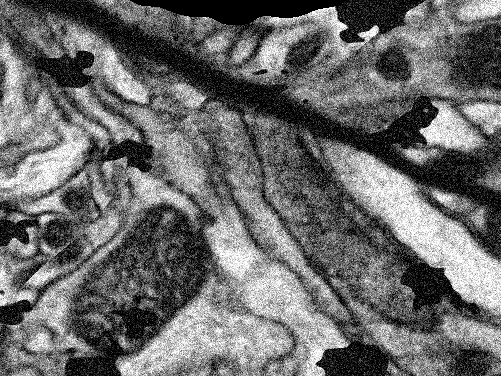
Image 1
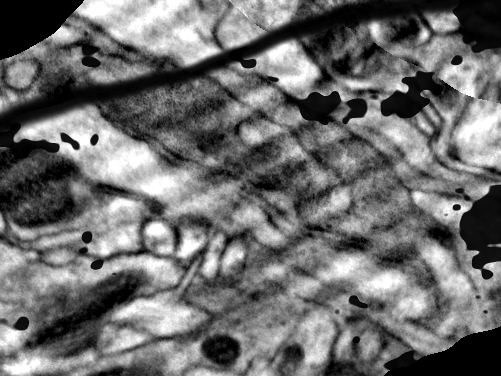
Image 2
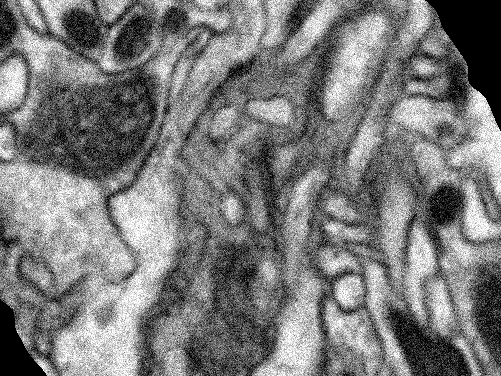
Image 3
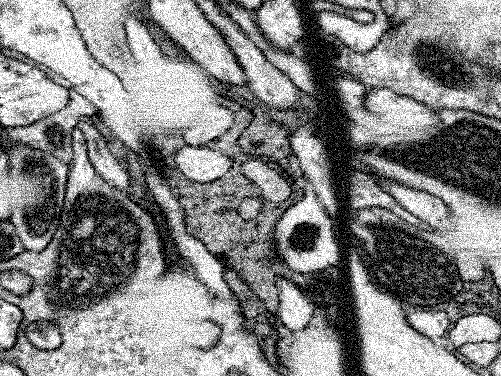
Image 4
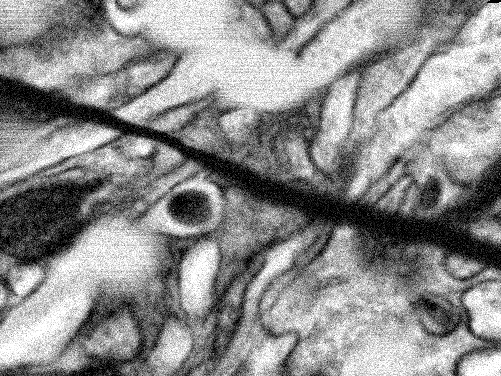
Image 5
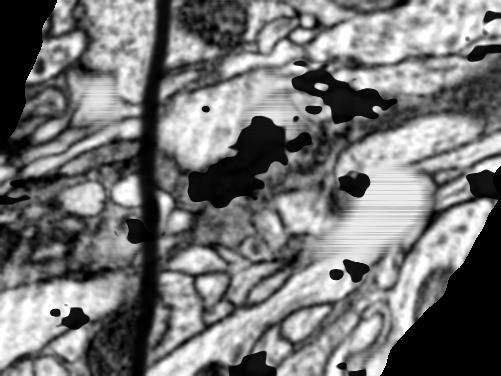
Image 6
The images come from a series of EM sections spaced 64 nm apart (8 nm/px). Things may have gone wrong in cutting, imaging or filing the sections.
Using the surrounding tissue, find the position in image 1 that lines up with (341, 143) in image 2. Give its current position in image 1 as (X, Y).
(228, 146)

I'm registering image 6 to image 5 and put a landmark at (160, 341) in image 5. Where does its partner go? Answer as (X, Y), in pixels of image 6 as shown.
(76, 212)

